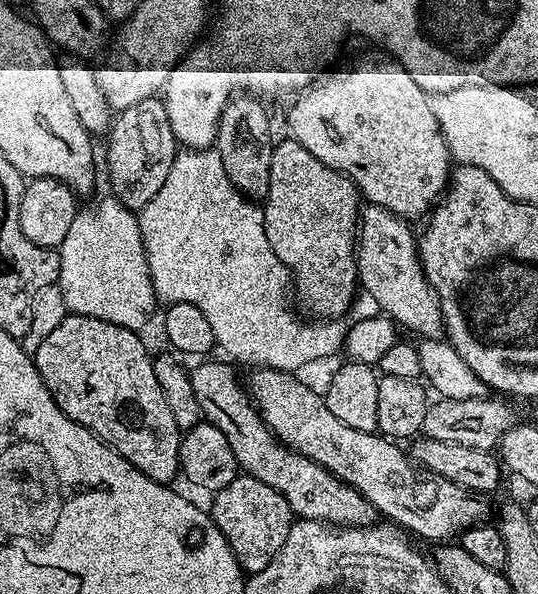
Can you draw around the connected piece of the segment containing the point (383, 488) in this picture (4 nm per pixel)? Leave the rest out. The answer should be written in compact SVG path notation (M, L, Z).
M257 367L250 373L249 394L259 416L276 439L290 451L309 457L309 461L336 475L339 482L356 487L375 506L376 512L387 518L384 520L398 525L412 536L439 539L435 541L450 540L447 539L450 535L458 536L486 520L483 518L491 511L486 494L471 491L435 471L416 465L410 454L399 448L402 446L398 442L375 431L349 429L345 421L337 421L337 417L329 413L326 398L305 389L292 372Z

